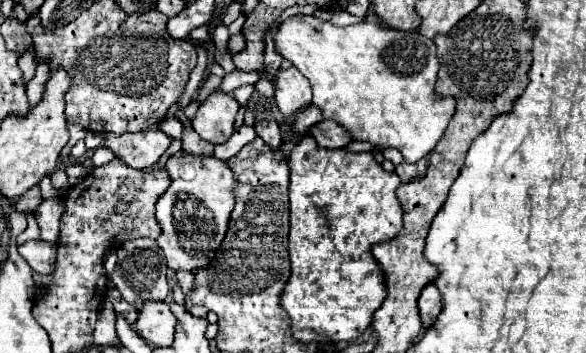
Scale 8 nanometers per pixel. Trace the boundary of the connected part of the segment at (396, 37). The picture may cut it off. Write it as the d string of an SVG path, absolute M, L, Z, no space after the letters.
M291 16L273 36L275 50L293 62L295 68L311 82L313 106L323 112L323 118L335 120L349 130L353 140L367 140L379 148L397 148L407 162L419 162L427 156L443 136L453 112L453 96L437 96L435 82L439 72L435 42L423 38L417 30L393 30L377 22L359 22L353 26L333 26L315 16Z

